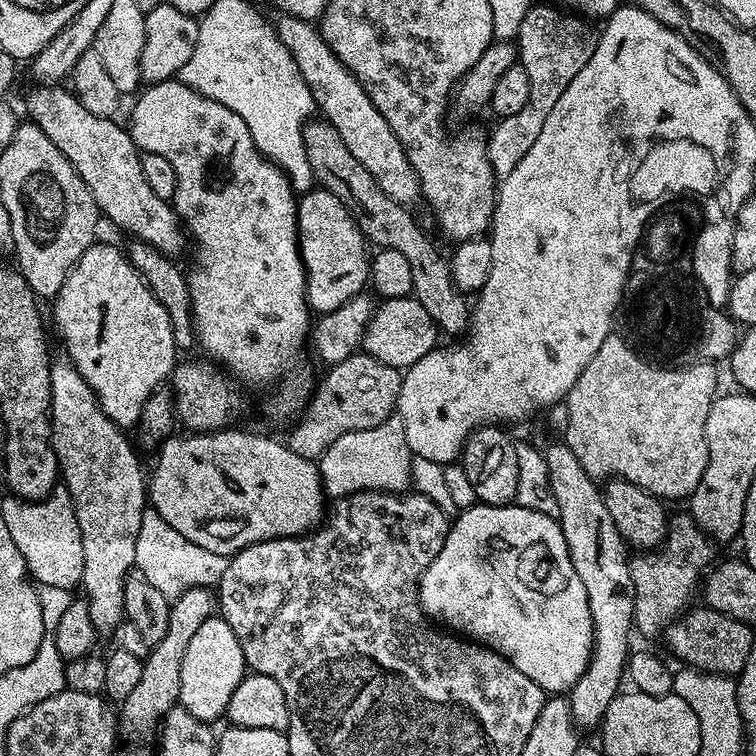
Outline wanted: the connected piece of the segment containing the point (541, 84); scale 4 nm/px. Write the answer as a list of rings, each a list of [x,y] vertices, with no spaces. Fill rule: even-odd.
[[[538,3],[522,19],[514,43],[518,49],[518,63],[530,78],[530,99],[526,101],[526,106],[522,106],[522,110],[518,110],[518,114],[499,117],[495,121],[496,129],[493,130],[492,137],[487,137],[490,166],[497,177],[508,176],[510,170],[514,170],[514,166],[526,158],[526,150],[530,150],[538,134],[542,134],[542,126],[546,126],[550,110],[554,110],[554,105],[558,103],[558,98],[562,98],[566,86],[574,82],[578,70],[590,62],[600,41],[600,32],[587,23],[591,24],[583,15],[573,14],[560,6],[551,8],[548,4]]]

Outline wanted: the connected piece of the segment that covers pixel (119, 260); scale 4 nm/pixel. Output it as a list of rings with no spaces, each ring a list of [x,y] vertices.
[[[103,242],[91,244],[86,250],[86,254],[82,254],[82,258],[78,258],[78,262],[70,270],[62,290],[54,298],[53,304],[56,304],[52,308],[52,316],[56,319],[56,332],[60,335],[65,350],[68,351],[65,352],[67,359],[72,361],[72,365],[78,370],[78,374],[82,374],[82,378],[86,378],[90,390],[94,390],[102,410],[110,419],[120,428],[125,430],[135,429],[140,422],[142,406],[146,406],[146,398],[150,398],[150,394],[154,394],[154,390],[161,387],[171,377],[172,370],[178,363],[178,357],[176,357],[178,349],[174,342],[174,334],[170,330],[170,314],[166,314],[166,310],[162,310],[162,302],[158,302],[158,298],[154,298],[148,284],[140,277],[138,270],[130,263],[127,255],[121,249],[119,252],[114,245],[103,244]]]

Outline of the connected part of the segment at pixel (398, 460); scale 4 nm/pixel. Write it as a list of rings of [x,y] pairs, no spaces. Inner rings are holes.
[[[395,412],[377,427],[351,431],[336,439],[318,461],[320,480],[325,493],[336,500],[366,491],[400,494],[411,485],[412,458],[412,451],[406,442],[405,423],[399,413]]]

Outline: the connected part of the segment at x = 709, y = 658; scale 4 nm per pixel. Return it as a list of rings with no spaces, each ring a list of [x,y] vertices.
[[[692,606],[683,614],[676,617],[662,633],[662,640],[668,643],[668,648],[681,661],[681,665],[697,668],[699,672],[716,672],[719,676],[729,678],[739,677],[741,670],[746,666],[746,658],[750,658],[750,646],[754,642],[753,629],[743,624],[741,620],[730,618],[718,610],[707,606]]]

